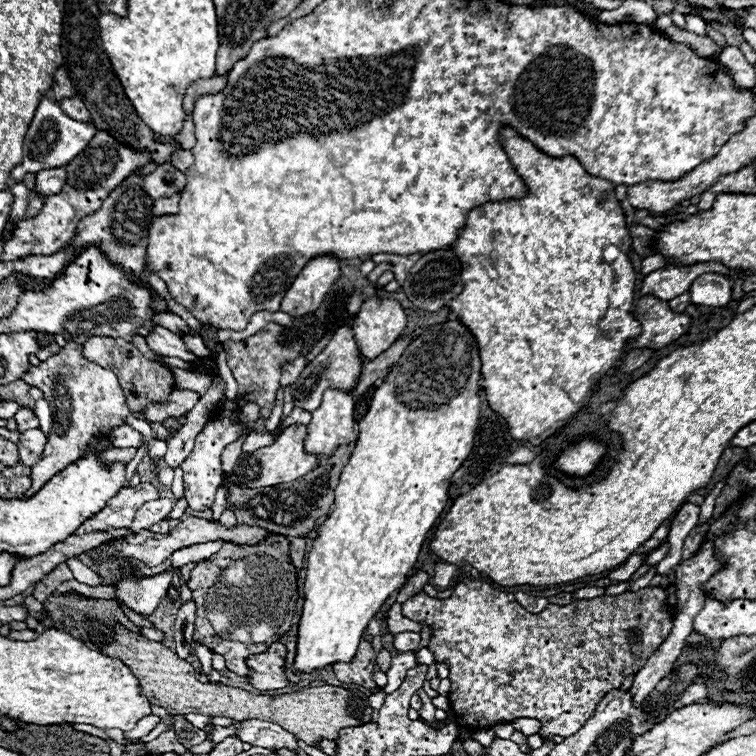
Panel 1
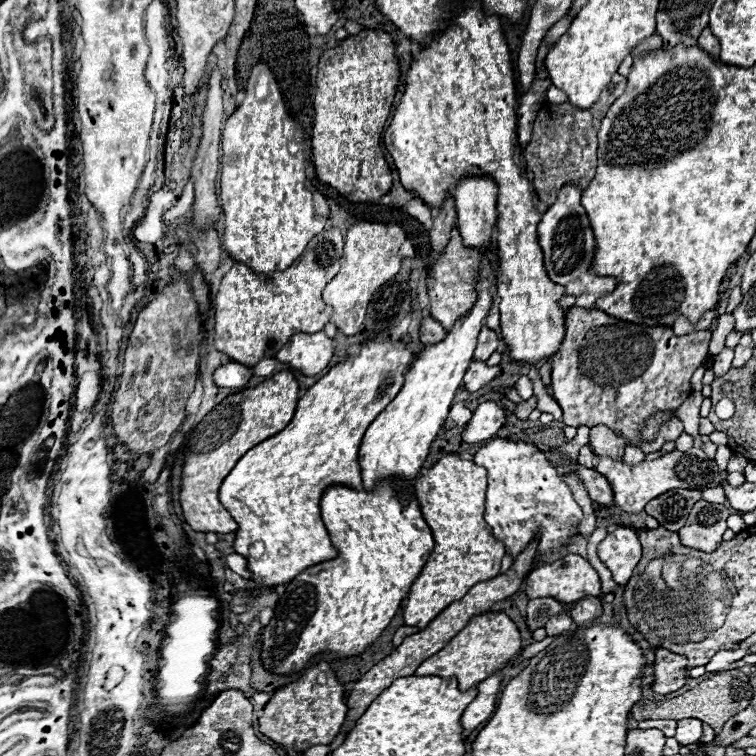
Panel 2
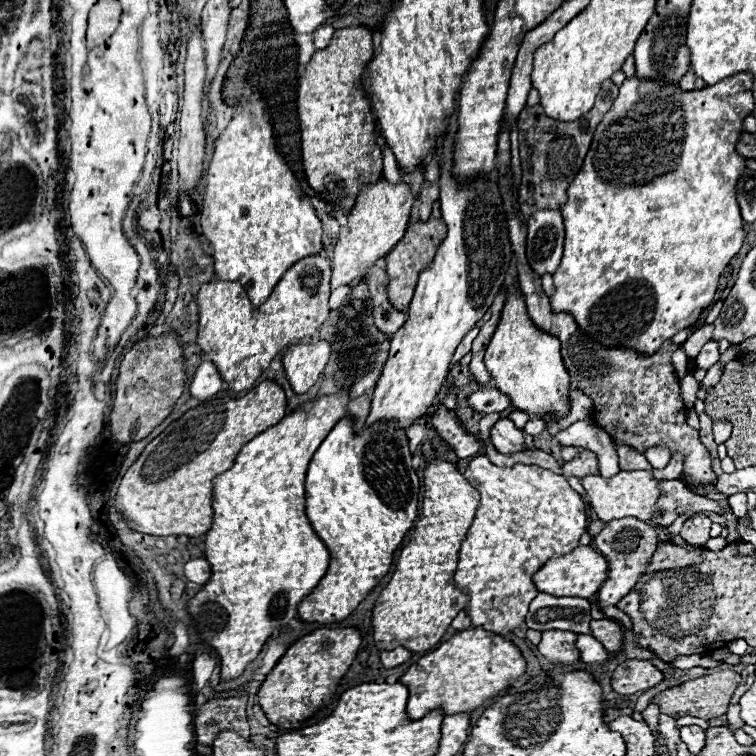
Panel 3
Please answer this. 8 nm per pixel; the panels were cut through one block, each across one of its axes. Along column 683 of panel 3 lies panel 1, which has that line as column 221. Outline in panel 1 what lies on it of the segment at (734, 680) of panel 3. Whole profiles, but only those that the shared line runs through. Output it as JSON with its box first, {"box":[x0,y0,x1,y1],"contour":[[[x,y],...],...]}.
{"box":[102,624,372,746],"contour":[[[116,624],[112,626],[112,642],[102,644],[102,654],[110,658],[118,658],[124,662],[134,676],[138,676],[140,682],[140,694],[152,700],[152,704],[162,706],[168,714],[204,714],[208,718],[226,716],[236,722],[242,720],[268,720],[274,724],[280,724],[284,730],[292,732],[298,740],[306,742],[308,746],[318,746],[324,738],[336,740],[338,732],[342,728],[362,726],[368,724],[372,718],[372,710],[368,704],[368,696],[360,690],[344,690],[338,686],[316,686],[306,688],[302,692],[292,694],[280,694],[280,696],[264,696],[264,694],[250,694],[240,688],[230,688],[224,684],[214,682],[198,682],[194,668],[180,660],[170,648],[166,648],[160,642],[152,642],[136,632],[126,630],[124,626]]]}

